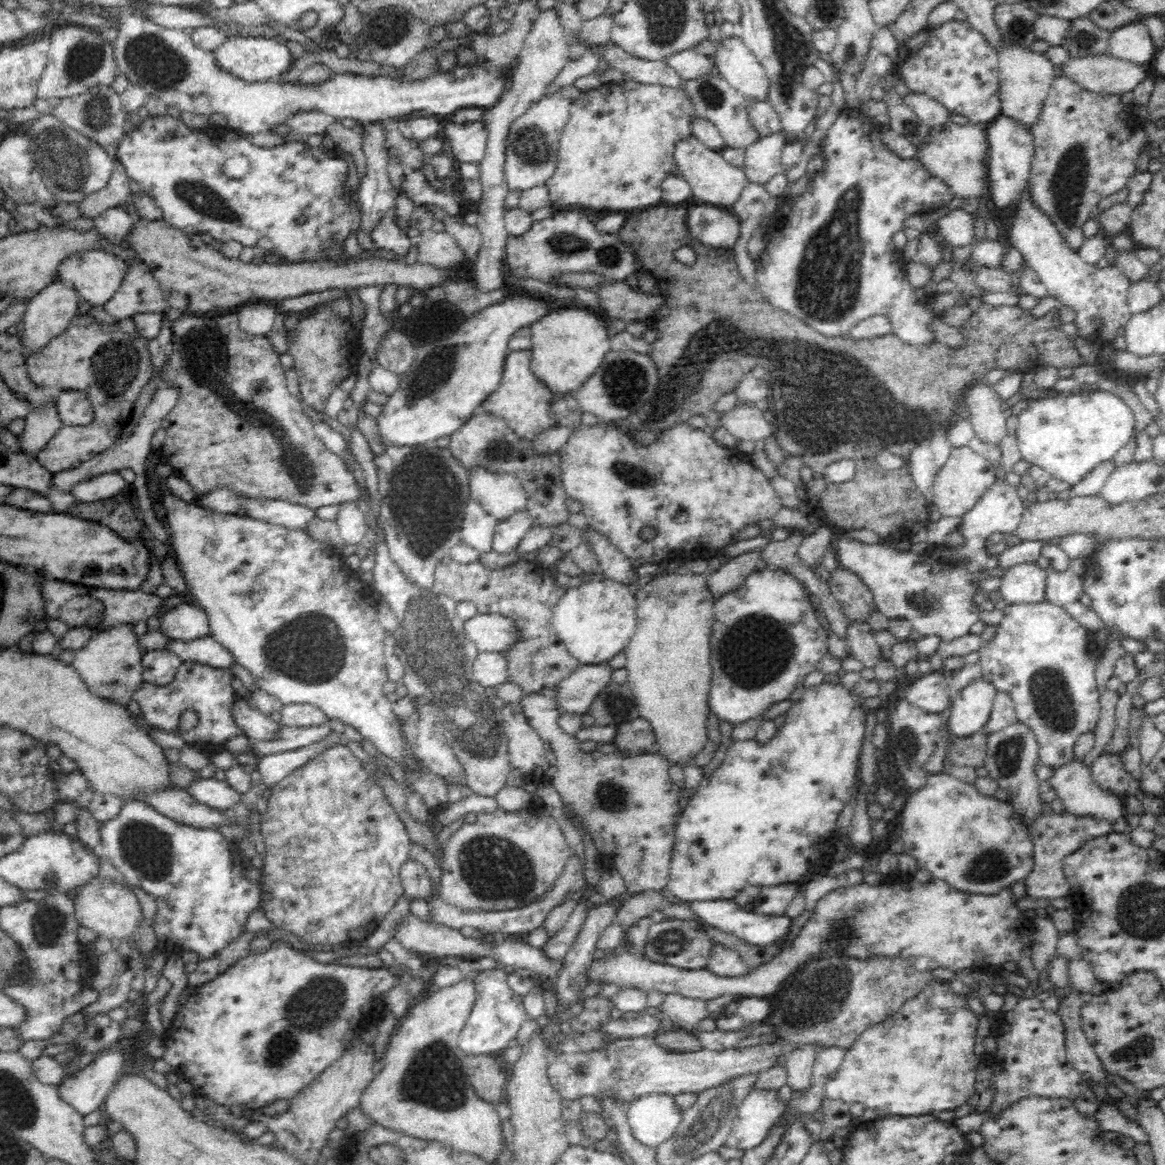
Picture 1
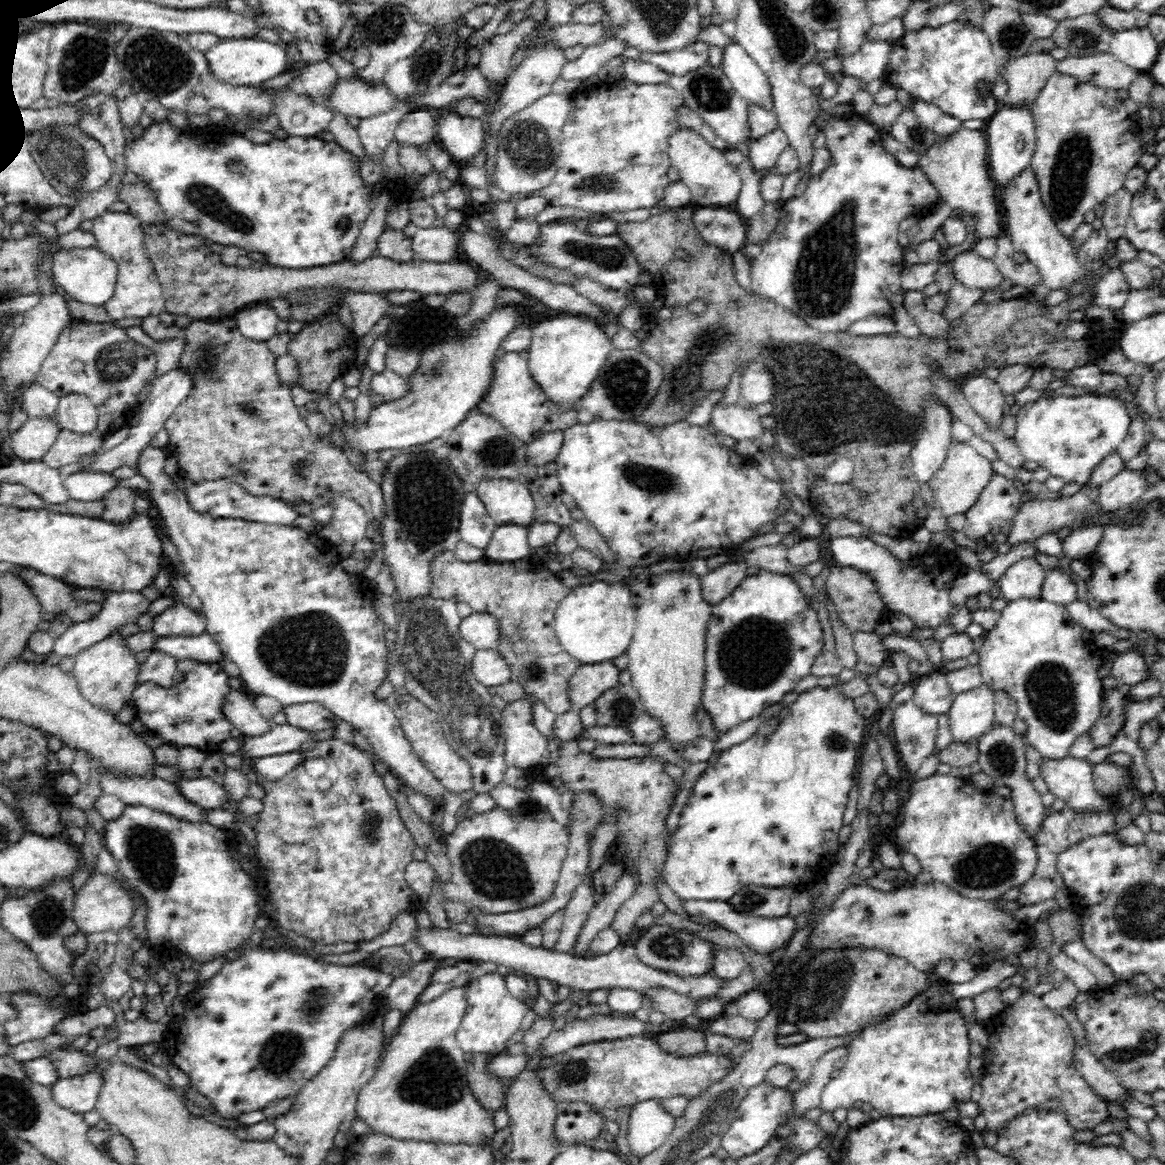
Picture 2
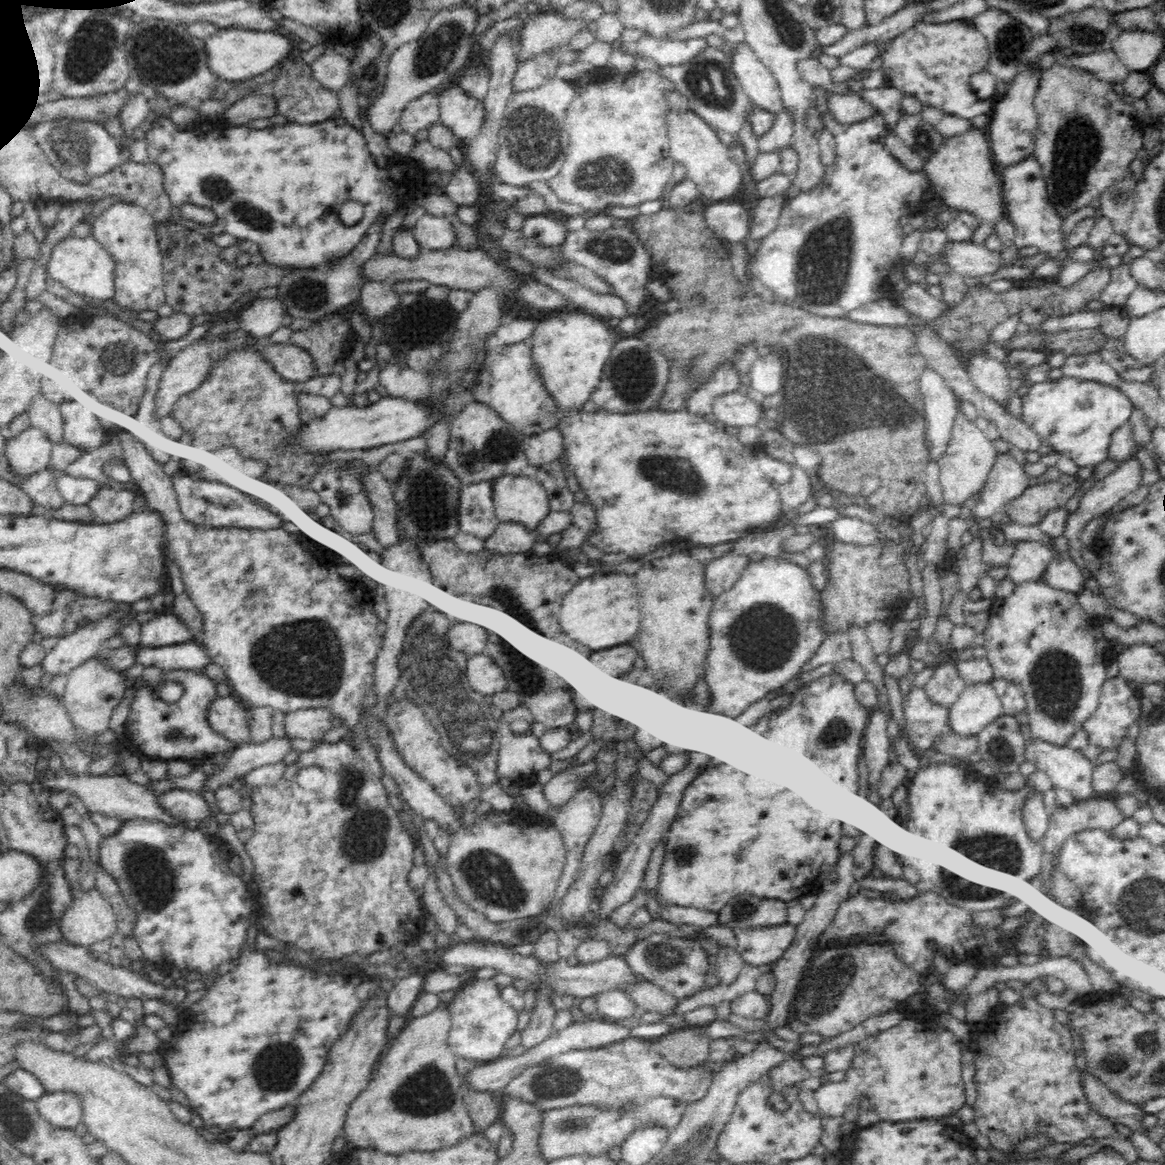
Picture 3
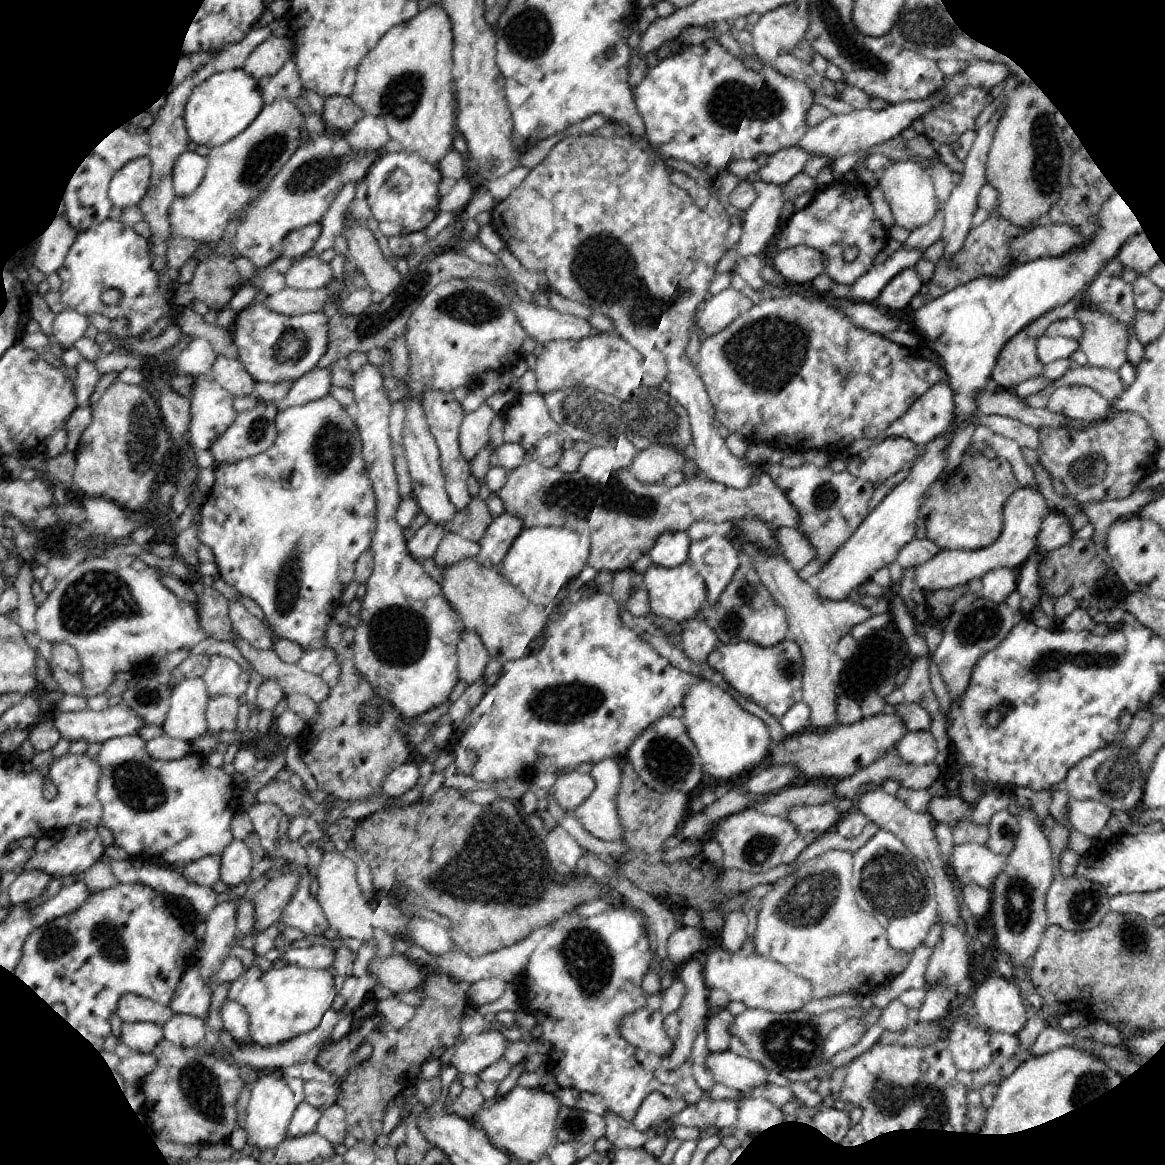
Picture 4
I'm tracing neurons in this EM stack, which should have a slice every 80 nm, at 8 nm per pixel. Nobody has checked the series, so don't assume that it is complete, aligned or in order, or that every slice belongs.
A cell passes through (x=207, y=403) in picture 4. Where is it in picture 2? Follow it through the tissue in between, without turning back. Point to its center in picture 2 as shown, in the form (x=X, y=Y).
(x=763, y=935)

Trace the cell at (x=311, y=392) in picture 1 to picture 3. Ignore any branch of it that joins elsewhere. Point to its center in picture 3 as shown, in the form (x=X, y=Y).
(x=328, y=340)

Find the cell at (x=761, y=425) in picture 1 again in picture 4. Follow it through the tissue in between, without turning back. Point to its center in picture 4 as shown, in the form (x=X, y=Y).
(x=569, y=790)

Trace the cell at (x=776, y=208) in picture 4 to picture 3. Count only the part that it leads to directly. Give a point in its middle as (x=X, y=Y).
(x=242, y=759)

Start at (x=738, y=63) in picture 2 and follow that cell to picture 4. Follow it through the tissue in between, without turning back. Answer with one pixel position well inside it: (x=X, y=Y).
(x=726, y=1068)

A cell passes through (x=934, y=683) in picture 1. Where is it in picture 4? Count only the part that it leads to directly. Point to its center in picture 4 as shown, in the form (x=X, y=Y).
(x=221, y=711)

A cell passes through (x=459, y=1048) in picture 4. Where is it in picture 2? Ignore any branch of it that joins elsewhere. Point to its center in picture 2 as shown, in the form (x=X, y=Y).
(x=969, y=270)

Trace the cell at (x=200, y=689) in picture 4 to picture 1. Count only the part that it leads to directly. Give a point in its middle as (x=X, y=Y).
(x=969, y=710)

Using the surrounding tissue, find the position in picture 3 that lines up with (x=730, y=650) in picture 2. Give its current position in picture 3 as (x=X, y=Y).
(x=739, y=633)

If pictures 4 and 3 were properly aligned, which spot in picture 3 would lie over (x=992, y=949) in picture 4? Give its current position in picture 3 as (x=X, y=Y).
(x=491, y=26)

